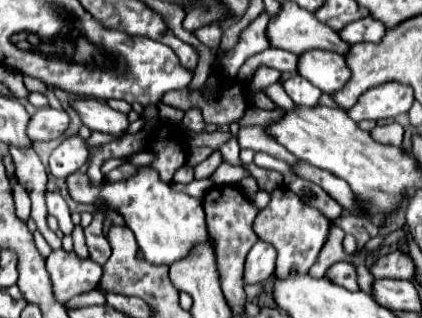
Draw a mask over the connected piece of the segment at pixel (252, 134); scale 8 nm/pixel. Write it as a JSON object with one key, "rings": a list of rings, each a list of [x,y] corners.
{"rings":[[[245,125],[243,129],[239,129],[237,133],[237,143],[241,149],[253,149],[253,151],[265,151],[281,161],[287,161],[289,165],[293,165],[297,159],[293,153],[289,153],[283,145],[277,143],[275,137],[271,137],[265,131],[265,125]]]}

